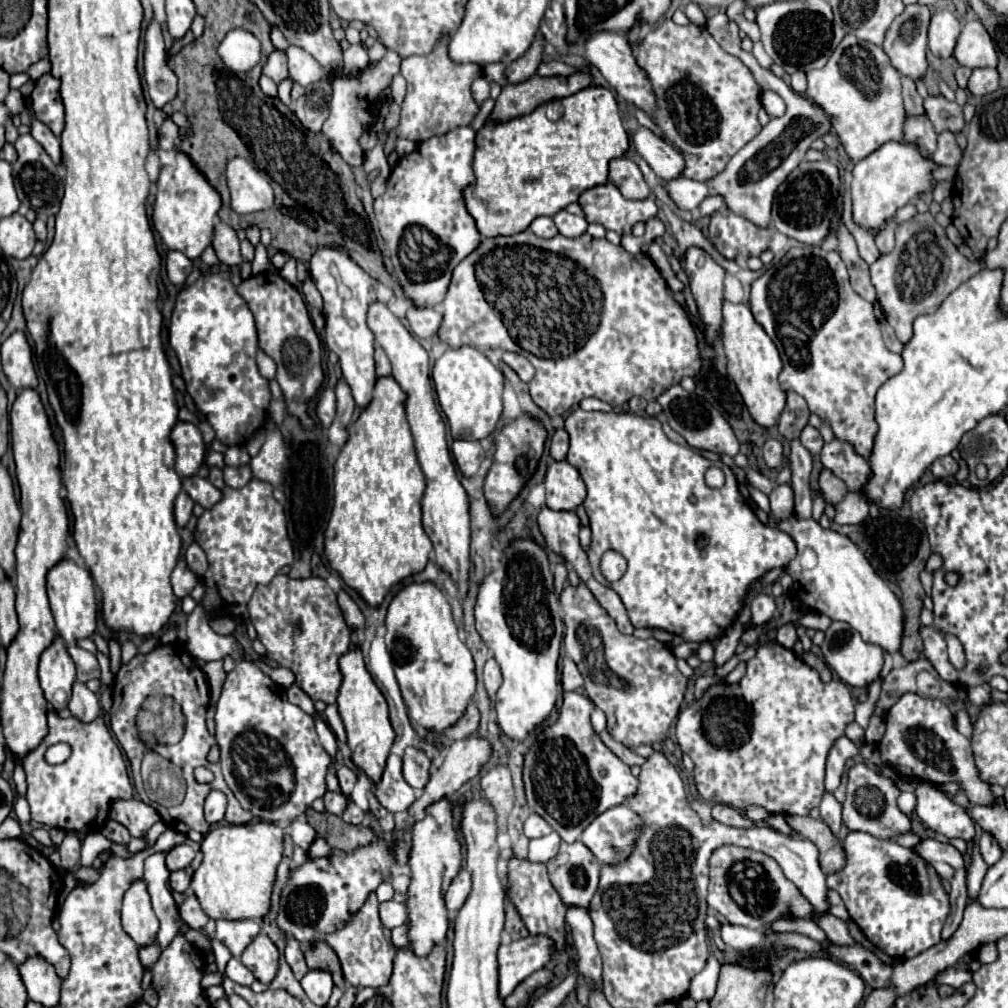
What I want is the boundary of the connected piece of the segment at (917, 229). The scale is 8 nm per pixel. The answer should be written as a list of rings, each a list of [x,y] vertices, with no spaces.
[[[925,212],[899,226],[893,252],[871,264],[871,282],[877,290],[877,300],[887,322],[893,326],[897,338],[907,344],[913,336],[913,320],[921,314],[933,314],[939,304],[961,282],[979,272],[981,266],[983,264],[969,262],[965,256],[961,256],[957,246],[947,240],[945,228],[941,228],[935,218]]]

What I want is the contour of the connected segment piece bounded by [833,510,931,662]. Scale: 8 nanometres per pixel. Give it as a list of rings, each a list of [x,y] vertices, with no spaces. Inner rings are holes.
[[[881,510],[879,518],[867,518],[861,524],[853,524],[853,526],[833,526],[835,530],[847,534],[865,554],[865,558],[873,564],[875,572],[887,580],[887,582],[897,582],[897,586],[903,592],[901,604],[903,604],[903,616],[905,616],[905,628],[903,628],[903,642],[901,642],[901,656],[907,662],[913,662],[921,656],[923,652],[923,642],[919,638],[919,612],[923,608],[923,598],[925,598],[925,590],[921,586],[919,574],[925,568],[927,558],[931,556],[931,548],[929,548],[929,540],[927,540],[927,532],[925,526],[915,520],[915,518],[905,518],[899,512],[889,512],[889,510]]]

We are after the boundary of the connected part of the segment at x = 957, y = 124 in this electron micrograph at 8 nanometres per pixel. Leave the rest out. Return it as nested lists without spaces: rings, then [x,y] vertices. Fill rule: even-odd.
[[[927,96],[925,98],[925,112],[937,132],[951,130],[957,134],[959,130],[965,128],[963,108],[957,102],[945,100],[943,96]]]

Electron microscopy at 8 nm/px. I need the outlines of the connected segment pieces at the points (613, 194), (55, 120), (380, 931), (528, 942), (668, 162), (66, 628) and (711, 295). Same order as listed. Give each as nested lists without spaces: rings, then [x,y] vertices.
[[[611,182],[585,190],[579,204],[587,222],[597,222],[605,226],[605,230],[613,230],[621,236],[631,234],[631,228],[637,222],[647,222],[659,212],[655,198],[625,200]]]
[[[45,74],[37,80],[31,92],[31,102],[37,118],[49,126],[55,136],[63,132],[63,102],[59,98],[59,80]]]
[[[371,894],[369,900],[365,902],[365,906],[355,914],[355,918],[345,928],[325,936],[325,942],[337,952],[337,956],[341,960],[345,980],[357,988],[385,986],[393,974],[393,958],[395,958],[397,950],[391,942],[391,930],[381,924],[377,906],[379,906],[377,898],[375,898],[375,894]]]
[[[527,936],[499,948],[499,998],[505,1000],[519,982],[543,968],[553,954],[553,942],[545,936]]]
[[[639,126],[633,134],[633,144],[661,180],[675,180],[685,170],[683,156],[651,130]]]
[[[69,558],[55,564],[47,574],[47,594],[51,602],[51,612],[55,616],[57,632],[67,644],[75,644],[81,638],[93,636],[93,632],[97,630],[97,598],[93,578],[85,568],[79,568]]]
[[[693,246],[685,254],[685,272],[689,276],[691,294],[697,302],[699,314],[707,326],[707,342],[713,342],[721,328],[725,270],[703,248]]]

